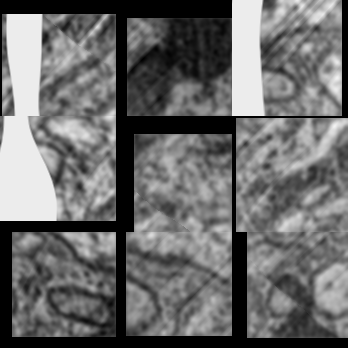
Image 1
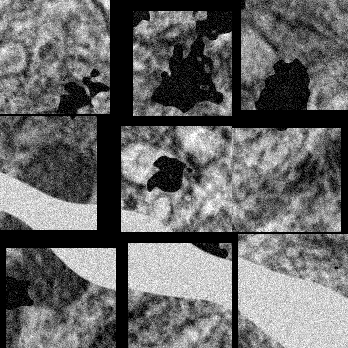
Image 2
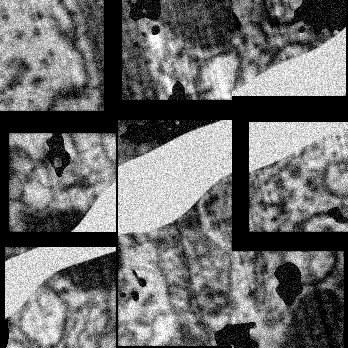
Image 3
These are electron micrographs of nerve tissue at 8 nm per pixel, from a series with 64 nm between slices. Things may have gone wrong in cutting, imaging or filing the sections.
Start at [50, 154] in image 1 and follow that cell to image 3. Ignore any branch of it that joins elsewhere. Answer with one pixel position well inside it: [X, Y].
[221, 79]

